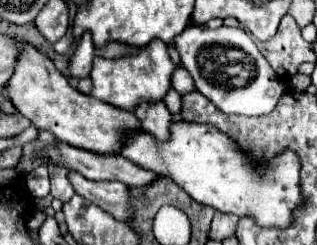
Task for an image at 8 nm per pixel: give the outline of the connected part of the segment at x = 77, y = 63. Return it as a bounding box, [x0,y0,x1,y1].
[70,34,94,78]

